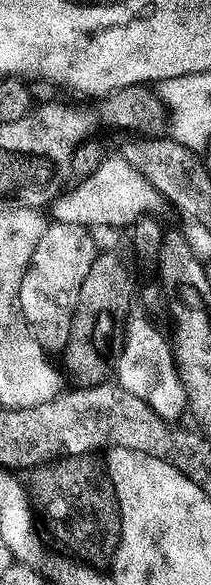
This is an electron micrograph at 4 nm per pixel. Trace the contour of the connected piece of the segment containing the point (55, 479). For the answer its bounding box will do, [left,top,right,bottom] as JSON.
[28,453,122,564]

